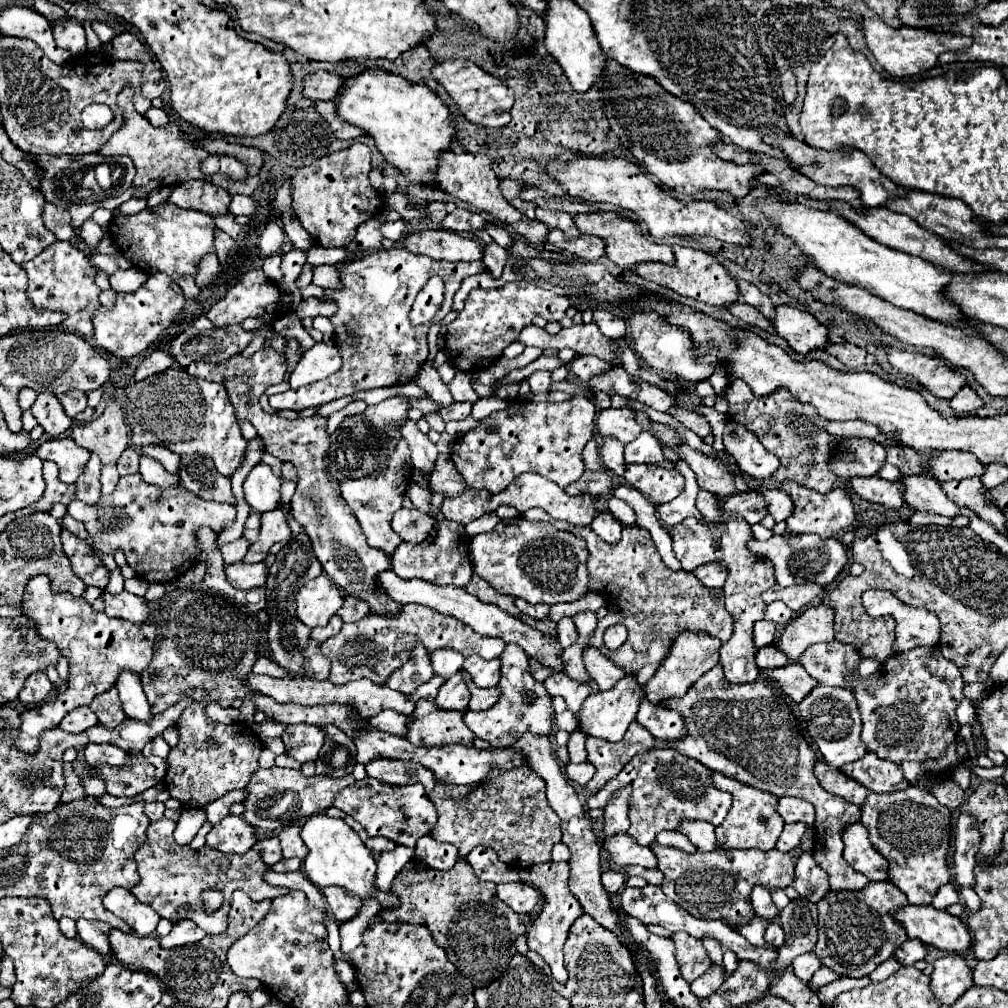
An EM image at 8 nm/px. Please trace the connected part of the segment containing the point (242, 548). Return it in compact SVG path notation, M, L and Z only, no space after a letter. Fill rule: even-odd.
M238 538L236 542L230 542L226 546L222 546L222 556L224 556L224 564L230 566L234 562L240 562L248 550L250 542L246 538Z

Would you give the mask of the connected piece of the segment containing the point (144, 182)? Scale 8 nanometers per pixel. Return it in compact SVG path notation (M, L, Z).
M124 86L122 92L118 94L118 106L124 112L124 124L120 126L118 132L112 134L112 138L98 150L100 156L130 156L134 166L136 166L136 176L132 182L132 192L134 198L146 198L154 188L160 186L174 186L180 182L188 182L194 178L202 178L202 170L200 164L204 160L204 156L208 156L208 152L200 146L194 146L190 140L184 140L184 134L180 132L180 128L170 122L166 126L152 126L144 116L140 116L134 110L134 90L132 86Z

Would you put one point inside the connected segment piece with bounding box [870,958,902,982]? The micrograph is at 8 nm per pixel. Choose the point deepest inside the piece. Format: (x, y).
(886, 969)

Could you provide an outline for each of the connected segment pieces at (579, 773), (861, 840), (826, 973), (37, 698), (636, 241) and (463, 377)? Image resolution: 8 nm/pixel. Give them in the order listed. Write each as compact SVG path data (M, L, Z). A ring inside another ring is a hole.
M582 762L582 764L568 764L566 766L566 776L570 780L574 780L574 784L584 784L594 776L592 764L590 762Z
M860 822L846 824L842 830L844 840L844 860L848 864L862 872L868 880L886 880L886 868L888 862L880 852L876 852L868 840L868 830Z
M820 966L820 968L814 972L814 976L810 978L808 986L816 992L816 990L820 990L820 986L826 986L826 984L830 984L830 982L838 980L838 978L840 978L838 974L832 974L832 970L828 970L826 966Z
M32 674L32 678L28 678L28 682L24 684L24 690L20 690L18 700L22 704L42 704L50 690L52 682L46 674Z
M588 212L588 214L574 214L574 224L578 226L578 230L582 234L592 234L598 236L606 242L606 256L618 264L622 270L630 270L632 266L640 264L640 262L664 262L664 264L672 264L674 262L674 254L670 250L670 246L666 244L654 244L648 242L638 226L638 222L624 218L620 212Z
M458 372L448 382L448 392L452 394L454 400L460 400L460 402L476 402L478 400L478 394L470 386L470 374L466 374L466 372Z

